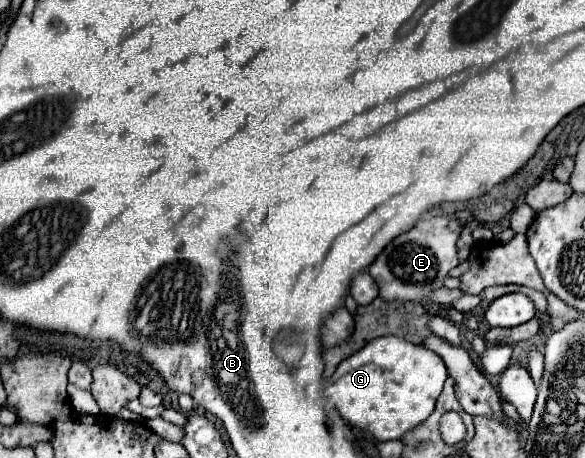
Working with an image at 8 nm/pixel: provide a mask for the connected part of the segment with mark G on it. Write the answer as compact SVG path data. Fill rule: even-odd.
M385 336L371 340L365 348L343 360L337 366L333 378L327 380L325 392L335 400L339 414L351 428L371 434L377 442L387 442L387 440L401 440L403 434L417 428L421 422L425 422L431 416L437 398L443 390L445 378L447 378L447 368L435 352L431 352L425 346L415 346L397 336Z

